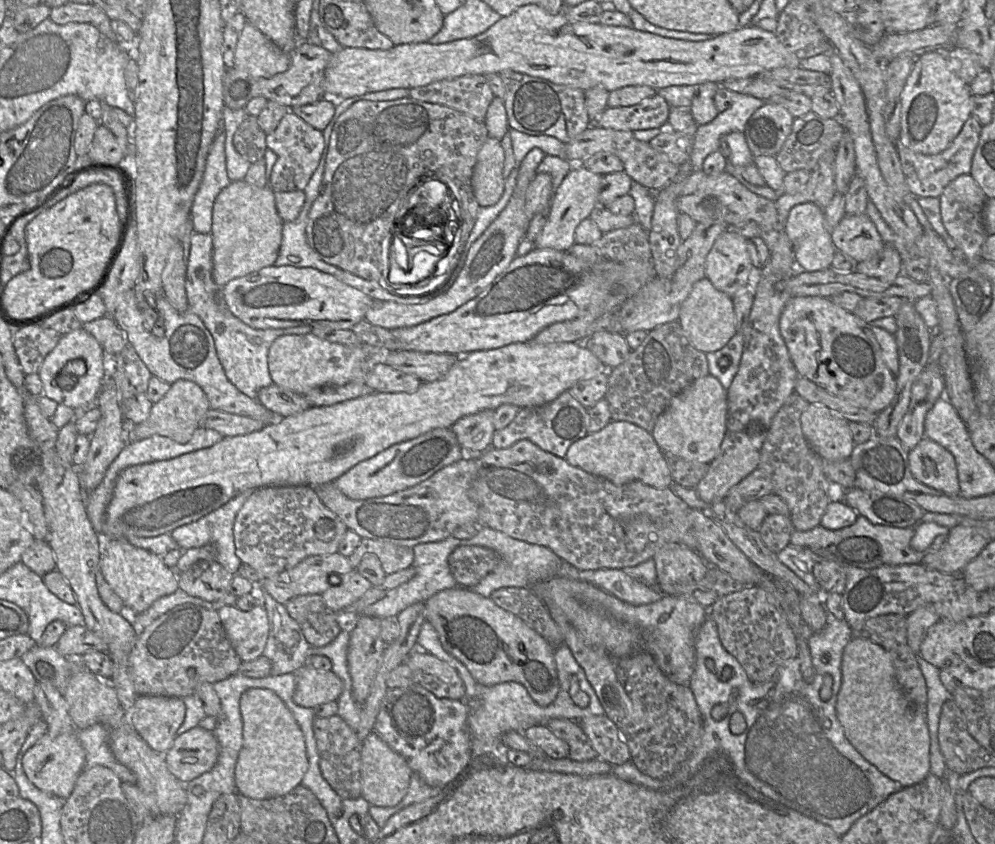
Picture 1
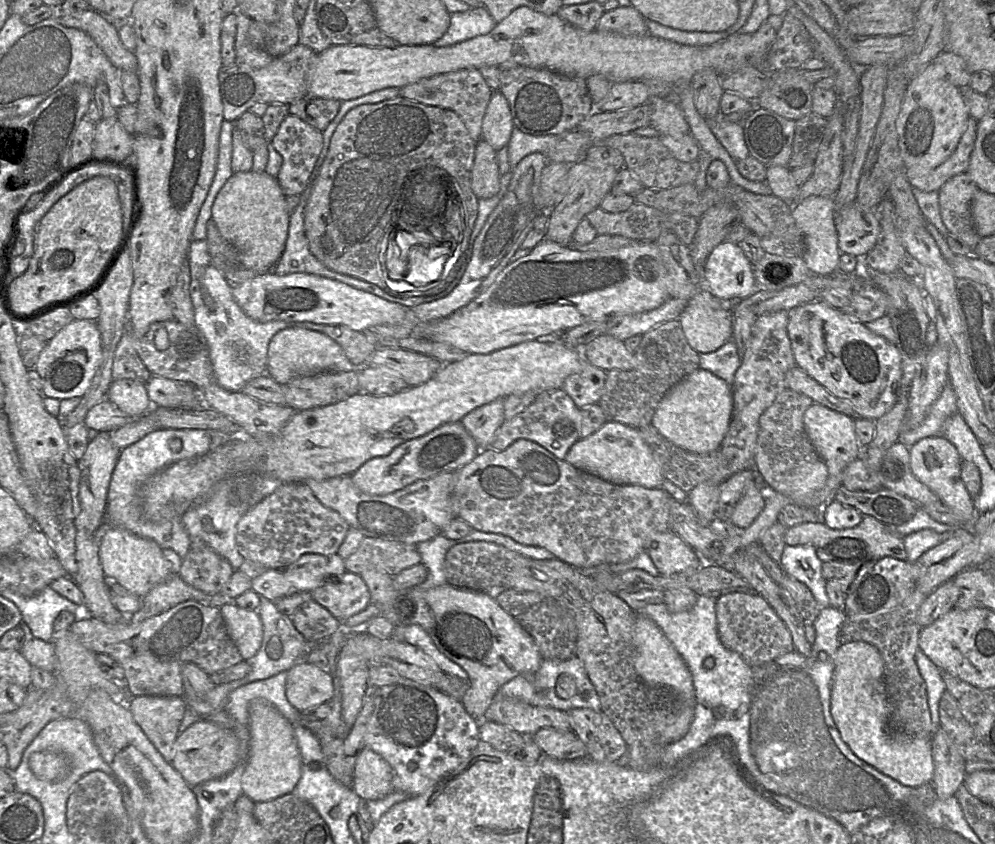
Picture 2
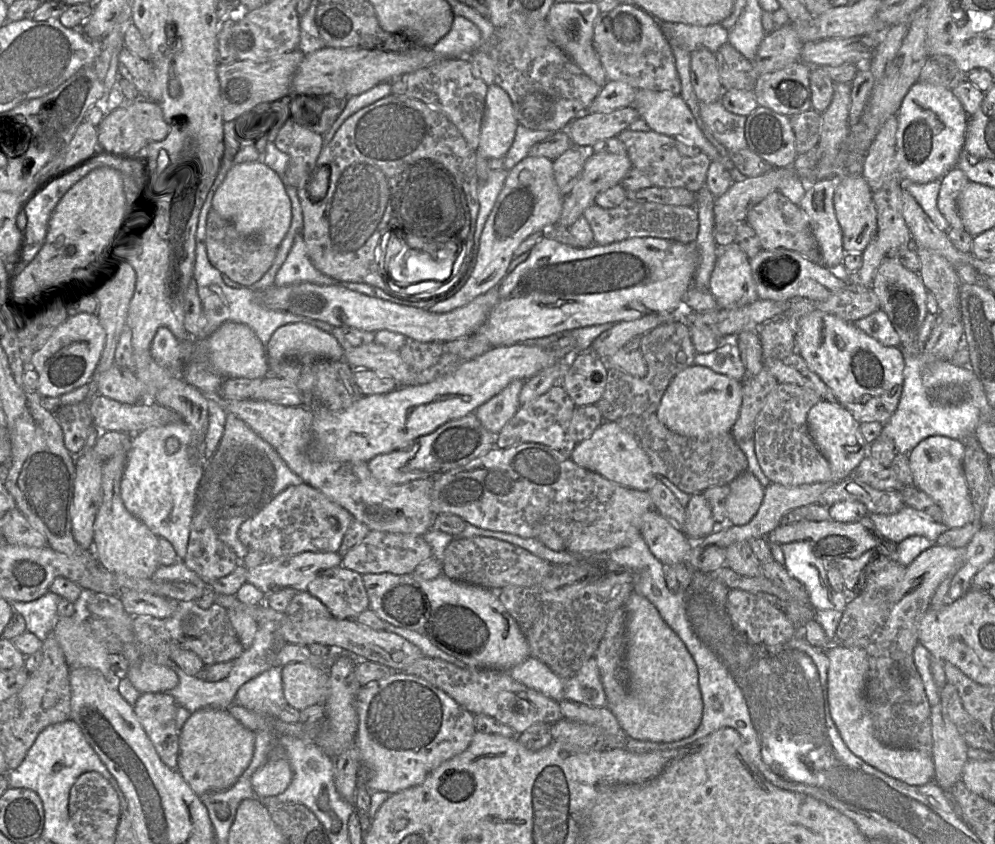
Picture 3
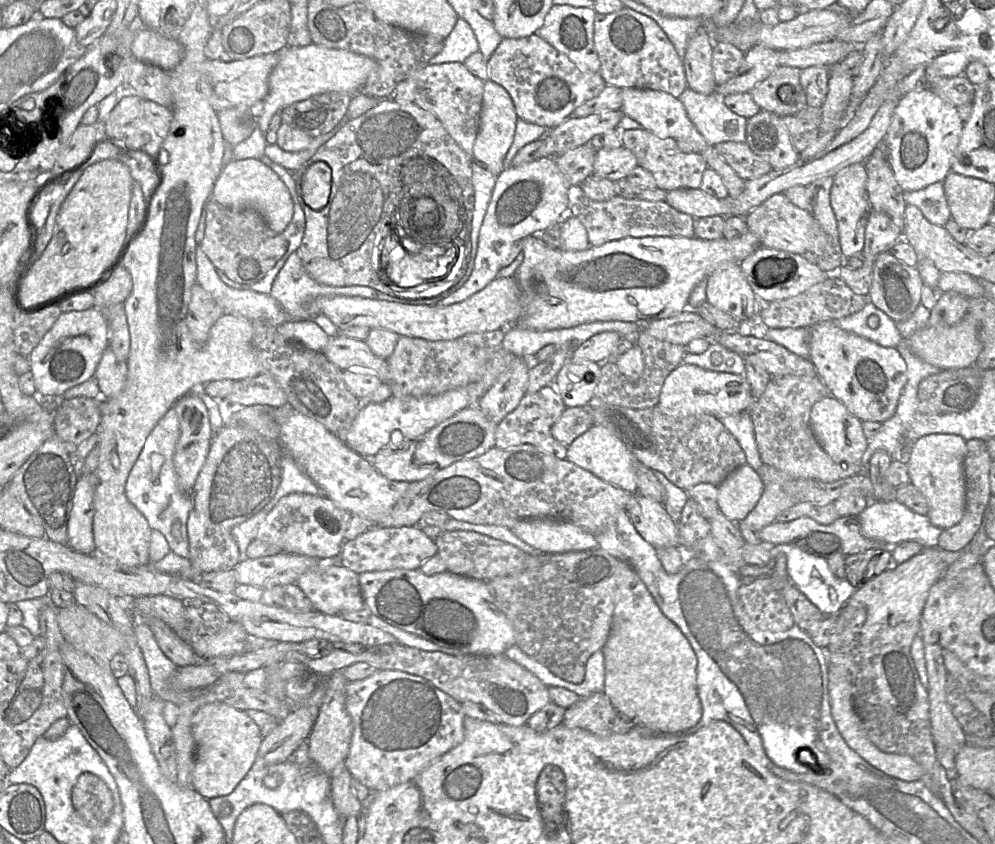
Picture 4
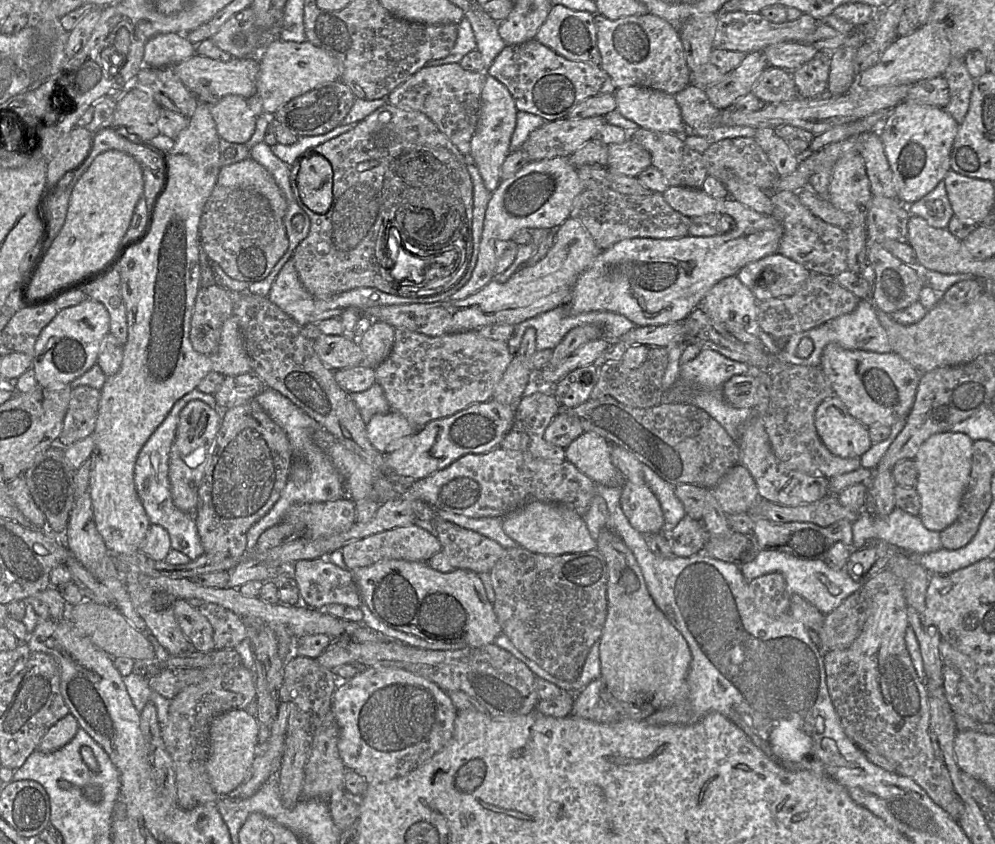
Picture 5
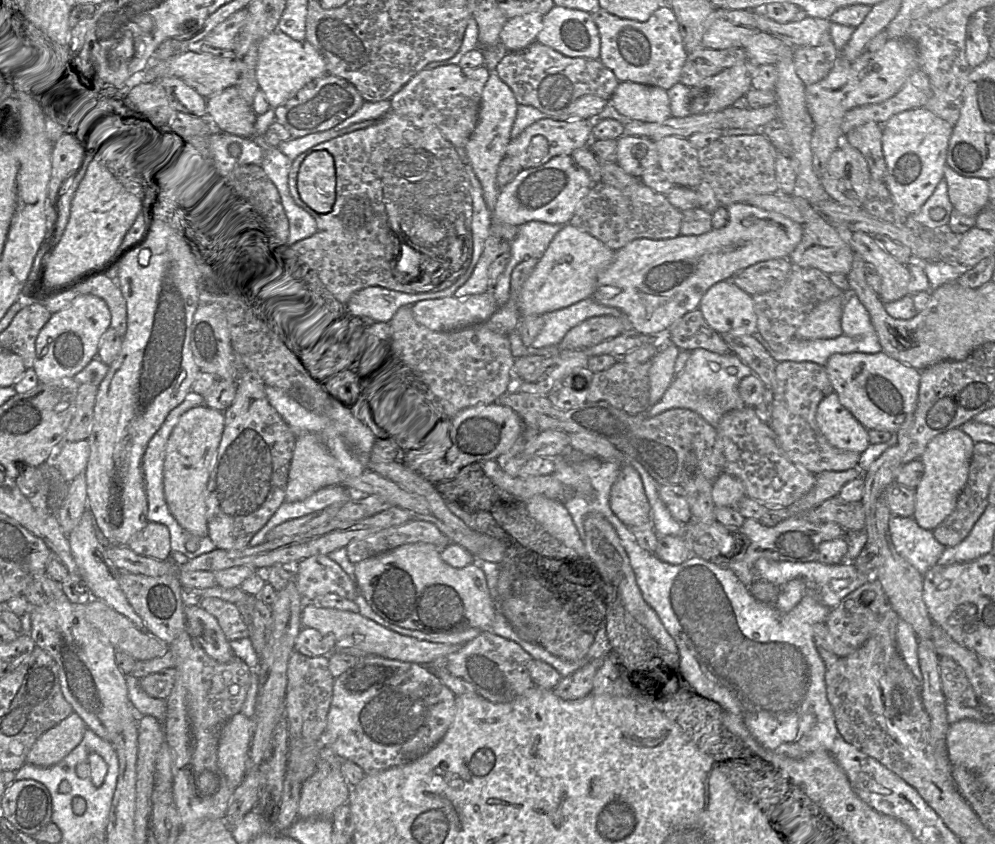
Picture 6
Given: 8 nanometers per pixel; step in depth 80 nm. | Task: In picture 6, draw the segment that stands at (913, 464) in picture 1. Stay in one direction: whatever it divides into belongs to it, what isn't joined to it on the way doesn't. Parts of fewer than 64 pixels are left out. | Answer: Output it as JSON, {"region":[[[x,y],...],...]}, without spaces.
{"region":[[[959,428],[939,434],[927,444],[920,457],[924,473],[915,488],[915,511],[912,516],[923,529],[933,531],[954,510],[967,482],[973,447],[973,440]]]}

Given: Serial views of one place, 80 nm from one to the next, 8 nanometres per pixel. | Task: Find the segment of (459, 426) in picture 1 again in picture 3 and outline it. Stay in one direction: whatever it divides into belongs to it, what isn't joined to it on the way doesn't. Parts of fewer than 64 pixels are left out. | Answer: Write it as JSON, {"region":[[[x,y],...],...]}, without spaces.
{"region":[[[513,380],[500,393],[474,411],[481,425],[495,436],[520,407],[519,394],[524,382],[525,380]]]}

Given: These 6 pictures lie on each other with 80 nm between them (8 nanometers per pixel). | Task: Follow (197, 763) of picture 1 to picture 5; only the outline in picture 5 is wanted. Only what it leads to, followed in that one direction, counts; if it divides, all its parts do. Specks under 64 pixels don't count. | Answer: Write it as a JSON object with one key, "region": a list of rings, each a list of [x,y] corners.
{"region":[[[231,710],[215,717],[210,724],[210,756],[207,774],[220,797],[231,794],[246,778],[258,752],[259,723],[246,710]]]}

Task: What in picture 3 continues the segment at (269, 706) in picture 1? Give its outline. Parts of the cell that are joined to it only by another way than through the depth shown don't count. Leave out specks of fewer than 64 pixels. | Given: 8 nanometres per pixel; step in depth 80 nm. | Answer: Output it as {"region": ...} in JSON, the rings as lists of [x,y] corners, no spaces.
{"region":[[[271,757],[251,778],[254,791],[262,797],[283,793],[292,780],[292,770],[287,759]]]}

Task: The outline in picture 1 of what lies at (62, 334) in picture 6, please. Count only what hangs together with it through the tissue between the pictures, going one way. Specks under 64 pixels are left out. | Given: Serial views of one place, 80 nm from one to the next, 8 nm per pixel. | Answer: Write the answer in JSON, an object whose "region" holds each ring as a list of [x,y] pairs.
{"region":[[[83,327],[64,334],[56,347],[44,359],[38,375],[43,383],[43,395],[75,410],[90,409],[105,384],[109,373],[108,358],[98,341]]]}

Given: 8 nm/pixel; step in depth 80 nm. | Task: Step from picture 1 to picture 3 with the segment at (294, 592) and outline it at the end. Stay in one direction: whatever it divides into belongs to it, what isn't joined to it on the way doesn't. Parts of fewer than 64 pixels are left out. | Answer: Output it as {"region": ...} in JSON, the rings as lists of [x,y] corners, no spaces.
{"region":[[[303,552],[271,559],[247,570],[247,583],[265,595],[281,588],[305,590],[305,585],[320,572],[342,565],[337,552]]]}

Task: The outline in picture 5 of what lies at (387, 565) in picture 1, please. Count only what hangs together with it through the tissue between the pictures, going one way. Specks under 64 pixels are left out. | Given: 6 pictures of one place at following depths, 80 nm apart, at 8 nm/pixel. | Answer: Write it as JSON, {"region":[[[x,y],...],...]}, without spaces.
{"region":[[[412,524],[355,540],[342,547],[341,551],[347,568],[354,570],[383,560],[398,559],[410,562],[426,562],[434,554],[441,551],[441,544],[436,536]]]}

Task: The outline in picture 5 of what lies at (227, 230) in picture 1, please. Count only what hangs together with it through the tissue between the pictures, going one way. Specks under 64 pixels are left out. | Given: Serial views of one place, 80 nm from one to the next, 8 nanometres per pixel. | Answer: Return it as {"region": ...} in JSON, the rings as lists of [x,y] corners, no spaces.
{"region":[[[250,157],[221,167],[217,185],[251,189],[267,199],[276,217],[283,219],[286,214],[286,199],[272,175]]]}

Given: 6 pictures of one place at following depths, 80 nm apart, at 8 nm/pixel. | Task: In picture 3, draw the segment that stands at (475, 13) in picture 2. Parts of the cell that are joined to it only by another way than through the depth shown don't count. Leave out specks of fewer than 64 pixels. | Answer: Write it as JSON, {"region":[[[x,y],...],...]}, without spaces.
{"region":[[[455,16],[448,34],[431,49],[433,49],[440,60],[469,60],[474,52],[483,50],[481,32],[479,28],[468,19]]]}

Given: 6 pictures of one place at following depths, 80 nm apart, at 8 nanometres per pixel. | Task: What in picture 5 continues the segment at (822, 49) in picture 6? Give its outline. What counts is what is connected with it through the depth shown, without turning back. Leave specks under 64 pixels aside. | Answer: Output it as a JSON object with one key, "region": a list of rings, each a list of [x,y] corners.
{"region":[[[831,51],[818,54],[793,71],[799,97],[818,98],[827,93]]]}

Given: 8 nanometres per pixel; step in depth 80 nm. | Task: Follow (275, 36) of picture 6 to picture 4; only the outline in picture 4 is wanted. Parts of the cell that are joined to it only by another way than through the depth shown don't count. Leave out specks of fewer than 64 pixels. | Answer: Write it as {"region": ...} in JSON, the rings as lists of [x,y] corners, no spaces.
{"region":[[[313,42],[304,47],[286,47],[279,52],[278,63],[269,77],[269,89],[264,98],[264,109],[260,117],[256,119],[256,126],[264,133],[267,132],[269,124],[276,113],[279,113],[288,105],[305,100],[313,95],[326,92],[344,92],[351,95],[359,93],[371,72],[376,68],[375,60],[348,50],[327,48]]]}

